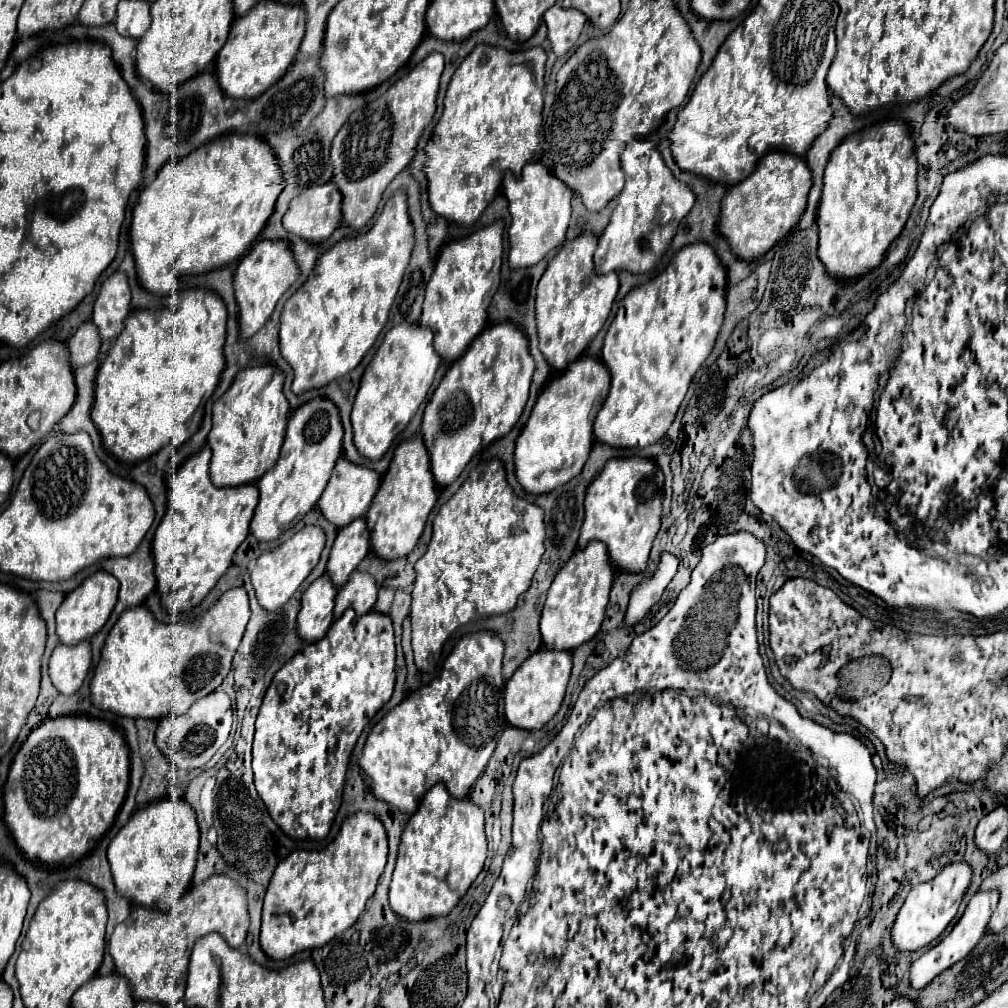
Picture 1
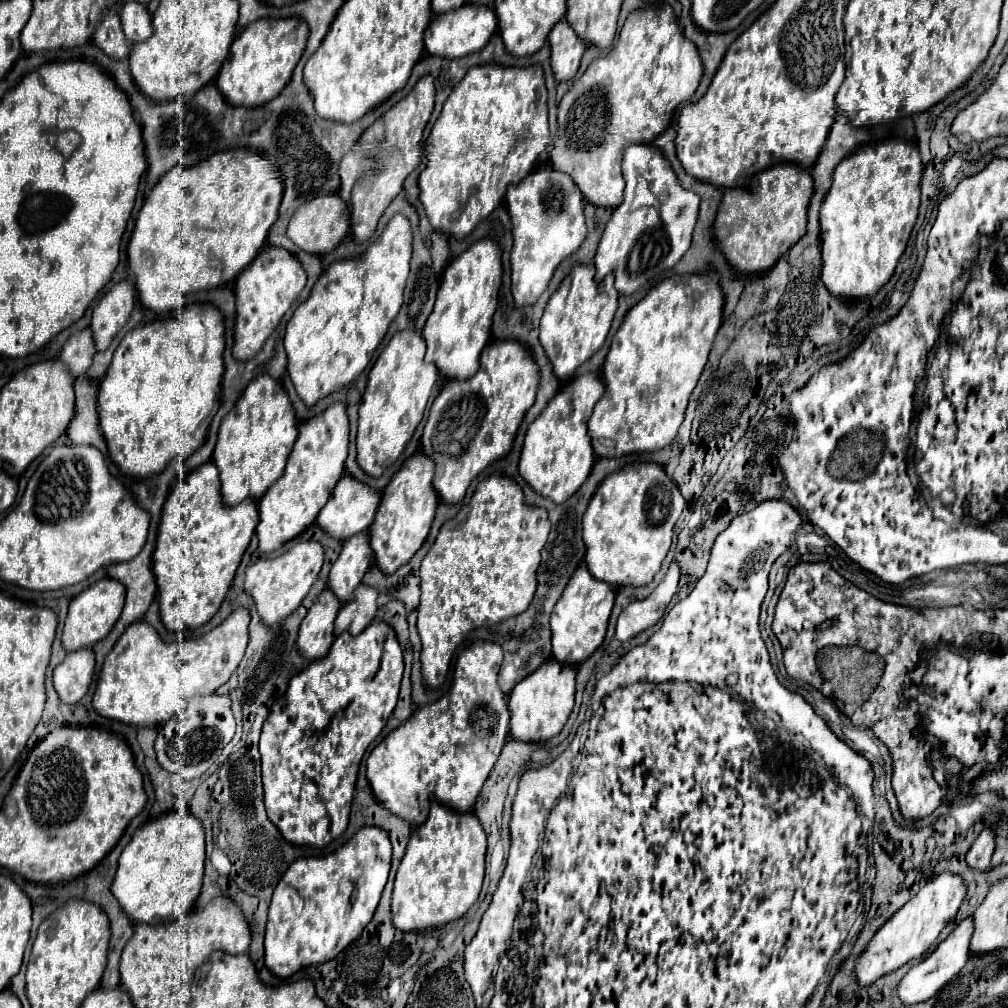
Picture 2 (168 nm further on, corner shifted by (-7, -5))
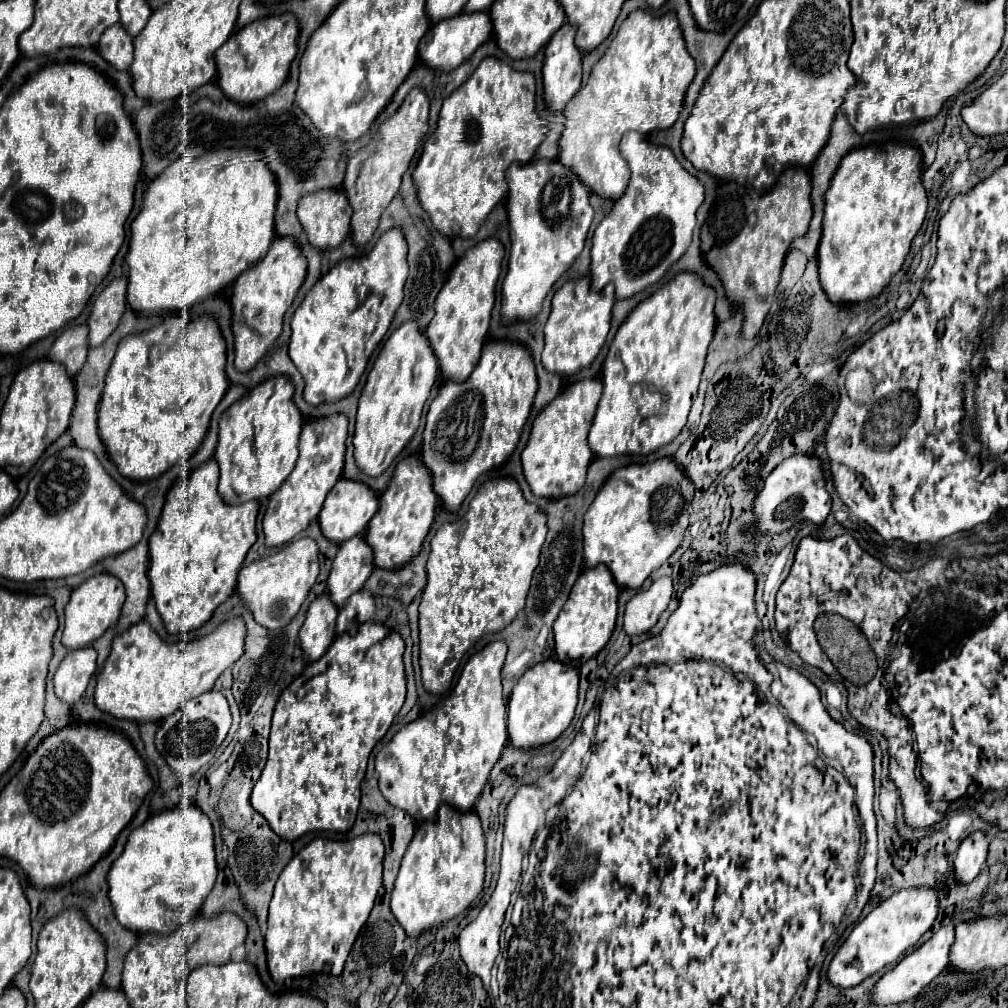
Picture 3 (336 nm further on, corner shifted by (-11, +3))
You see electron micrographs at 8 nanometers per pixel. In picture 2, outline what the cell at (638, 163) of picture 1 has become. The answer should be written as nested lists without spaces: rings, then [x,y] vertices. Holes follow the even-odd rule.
[[[629,145],[629,147],[625,147],[625,151],[623,151],[623,177],[625,177],[625,183],[627,183],[625,199],[615,209],[615,213],[611,215],[611,219],[609,219],[605,231],[603,231],[603,237],[599,241],[599,249],[597,249],[597,255],[593,259],[593,265],[597,269],[597,273],[595,273],[597,281],[601,281],[607,273],[615,273],[615,289],[621,295],[631,295],[639,287],[643,287],[649,279],[653,279],[655,275],[671,269],[685,255],[685,251],[689,249],[689,243],[691,243],[691,233],[693,233],[695,221],[697,221],[699,195],[689,191],[689,189],[683,189],[679,177],[671,169],[665,155],[653,145]],[[637,177],[647,179],[649,189],[657,197],[659,205],[655,205],[655,207],[635,207],[633,205]]]

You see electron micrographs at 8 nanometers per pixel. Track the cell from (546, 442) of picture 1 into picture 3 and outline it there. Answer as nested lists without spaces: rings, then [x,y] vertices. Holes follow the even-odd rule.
[[[581,379],[555,397],[545,411],[535,419],[527,447],[523,449],[523,473],[535,497],[557,499],[561,495],[577,493],[593,461],[593,453],[587,443],[587,433],[601,399],[603,385],[599,379]]]

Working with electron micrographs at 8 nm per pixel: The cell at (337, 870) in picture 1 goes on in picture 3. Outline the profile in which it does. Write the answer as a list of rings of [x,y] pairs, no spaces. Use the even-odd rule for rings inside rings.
[[[367,833],[350,840],[319,838],[313,849],[299,851],[287,867],[281,871],[275,893],[269,905],[269,921],[265,932],[265,949],[271,977],[275,981],[285,981],[309,973],[329,973],[339,977],[343,973],[347,955],[365,925],[373,903],[381,887],[385,845],[379,835]]]

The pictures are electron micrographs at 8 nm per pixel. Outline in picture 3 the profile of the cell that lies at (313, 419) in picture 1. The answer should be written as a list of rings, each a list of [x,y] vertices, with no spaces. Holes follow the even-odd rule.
[[[345,415],[315,419],[303,425],[297,467],[293,469],[293,475],[289,475],[289,479],[285,479],[285,483],[269,497],[267,513],[263,519],[267,547],[279,547],[289,543],[297,533],[307,529],[313,519],[317,519],[327,493],[341,477],[345,457],[345,437],[347,437]]]

